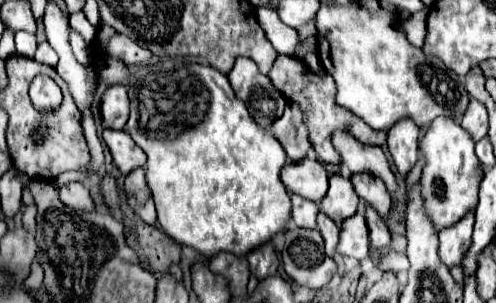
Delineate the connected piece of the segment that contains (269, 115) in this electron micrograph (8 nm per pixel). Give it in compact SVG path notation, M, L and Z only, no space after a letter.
M237 58L227 78L235 90L235 96L247 106L251 118L261 128L269 128L275 118L283 116L287 106L283 94L279 94L271 80L257 70L253 60Z

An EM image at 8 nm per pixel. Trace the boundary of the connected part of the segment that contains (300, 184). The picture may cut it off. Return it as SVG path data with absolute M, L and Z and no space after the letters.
M303 158L299 162L289 162L281 170L281 180L291 194L299 194L313 202L321 202L327 194L327 170L319 160Z

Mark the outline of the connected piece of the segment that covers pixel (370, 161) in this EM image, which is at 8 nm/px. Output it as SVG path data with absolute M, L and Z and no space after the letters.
M335 130L333 142L335 142L335 150L339 150L341 166L345 166L349 172L371 172L387 184L391 194L395 192L397 188L395 174L391 172L389 162L379 146L367 146L351 138L347 130Z

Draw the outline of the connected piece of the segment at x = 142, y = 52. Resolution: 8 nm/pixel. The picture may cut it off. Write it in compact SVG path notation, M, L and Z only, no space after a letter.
M117 34L109 40L107 52L115 58L121 58L125 64L143 64L143 62L149 62L153 56L151 50L139 46L137 42L133 42L123 34Z

